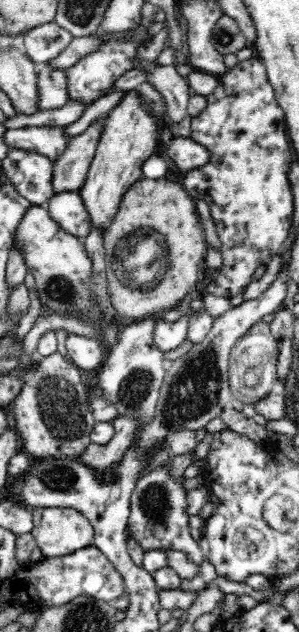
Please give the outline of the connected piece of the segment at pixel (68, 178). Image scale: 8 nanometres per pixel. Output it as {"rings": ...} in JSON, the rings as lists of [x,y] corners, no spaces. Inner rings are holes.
{"rings":[[[106,117],[90,125],[82,134],[73,137],[65,151],[53,162],[53,191],[55,194],[78,191],[82,188],[102,136]]]}

